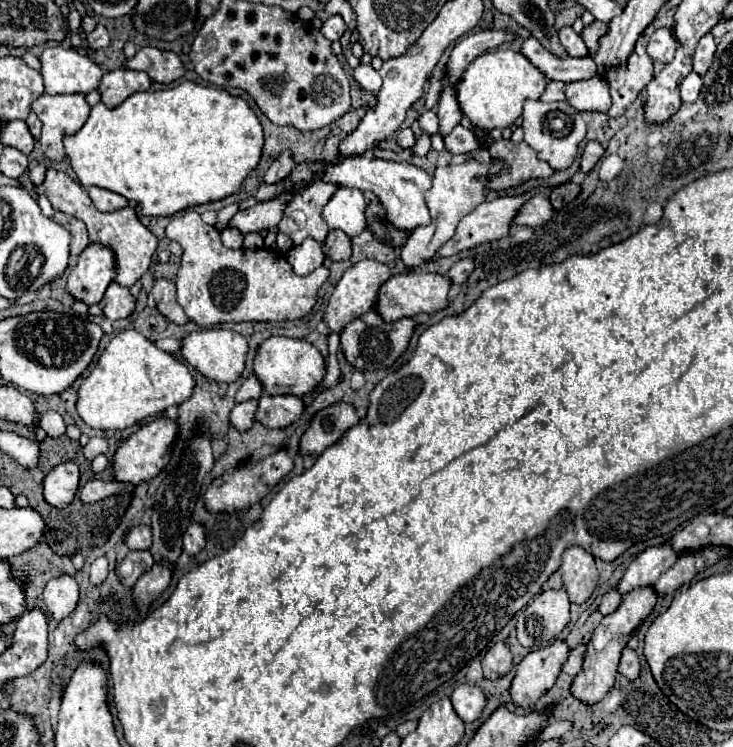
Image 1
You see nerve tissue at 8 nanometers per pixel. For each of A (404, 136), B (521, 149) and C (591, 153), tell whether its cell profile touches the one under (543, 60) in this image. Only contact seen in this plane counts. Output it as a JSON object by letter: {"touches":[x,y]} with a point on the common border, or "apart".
{"A":"apart","B":"apart","C":"apart"}

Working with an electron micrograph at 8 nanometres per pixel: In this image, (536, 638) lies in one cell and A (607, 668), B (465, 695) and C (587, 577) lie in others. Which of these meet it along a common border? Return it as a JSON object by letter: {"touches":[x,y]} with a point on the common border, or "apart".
{"A":"apart","B":"apart","C":{"touches":[567,595]}}

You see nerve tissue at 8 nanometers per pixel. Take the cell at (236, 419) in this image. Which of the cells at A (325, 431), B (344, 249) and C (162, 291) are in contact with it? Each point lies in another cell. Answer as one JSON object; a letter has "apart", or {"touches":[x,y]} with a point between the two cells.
{"A":"apart","B":"apart","C":"apart"}

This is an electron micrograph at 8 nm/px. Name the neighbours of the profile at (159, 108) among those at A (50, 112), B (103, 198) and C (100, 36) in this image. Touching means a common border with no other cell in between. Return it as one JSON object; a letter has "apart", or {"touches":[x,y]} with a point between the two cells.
{"A":{"touches":[74,133]},"B":{"touches":[111,191]},"C":"apart"}

